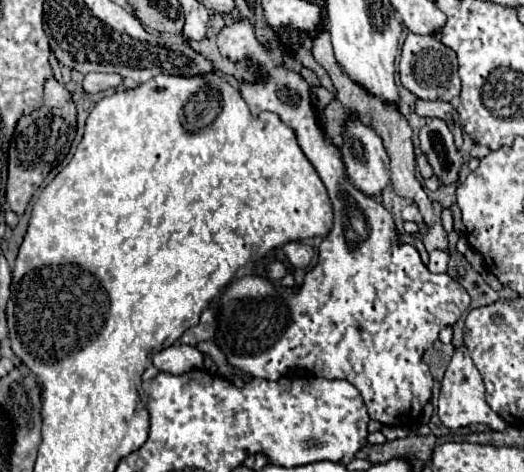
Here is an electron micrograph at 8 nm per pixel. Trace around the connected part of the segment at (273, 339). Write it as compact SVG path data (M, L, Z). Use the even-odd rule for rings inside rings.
M245 18L235 20L231 26L225 26L219 32L217 44L219 52L229 60L237 62L241 58L251 58L265 72L265 84L241 84L241 94L249 104L253 116L263 110L275 112L287 126L295 130L303 154L309 158L329 192L335 222L329 236L325 236L319 246L319 264L307 270L305 282L297 290L297 294L295 288L275 286L273 282L257 278L255 274L237 278L219 296L219 330L215 342L227 354L227 360L233 366L251 374L253 378L279 380L279 376L283 376L291 368L307 368L315 376L327 380L347 380L361 392L373 420L387 426L411 428L413 422L419 420L423 406L429 402L433 386L431 372L421 360L423 352L433 346L445 326L453 326L461 318L461 314L469 306L469 294L455 278L429 272L413 246L393 246L395 232L391 212L385 210L381 202L359 192L345 178L345 166L341 162L341 156L325 138L323 128L315 116L307 82L299 74L279 66L281 56L277 48L263 48L255 38L253 26Z

